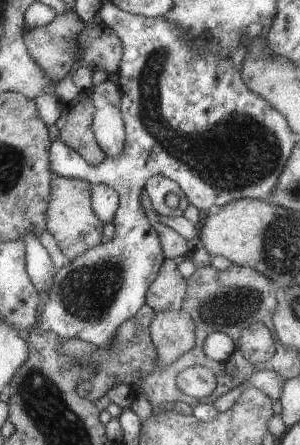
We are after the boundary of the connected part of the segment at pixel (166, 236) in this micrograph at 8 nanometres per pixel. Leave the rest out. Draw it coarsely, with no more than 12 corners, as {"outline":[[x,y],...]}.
{"outline":[[142,187],[139,207],[157,234],[164,259],[189,255],[187,240],[160,224]]}

